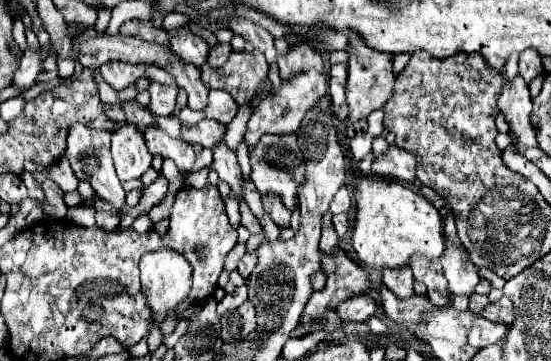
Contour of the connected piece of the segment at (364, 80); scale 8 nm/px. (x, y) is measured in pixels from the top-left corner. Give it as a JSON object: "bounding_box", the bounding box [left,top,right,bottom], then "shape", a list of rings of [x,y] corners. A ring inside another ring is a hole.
{"bounding_box":[346,31,396,125],"shape":[[[348,31],[348,105],[350,105],[350,117],[346,121],[346,125],[352,125],[354,121],[368,117],[368,113],[372,113],[374,109],[382,109],[390,95],[394,93],[394,81],[396,75],[392,71],[392,55],[386,53],[378,53],[372,47],[366,47],[366,43],[362,43],[362,39],[358,39],[358,35],[354,35],[354,31]]]}

